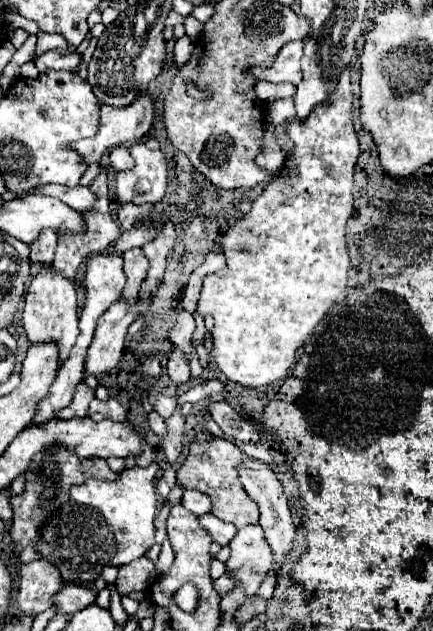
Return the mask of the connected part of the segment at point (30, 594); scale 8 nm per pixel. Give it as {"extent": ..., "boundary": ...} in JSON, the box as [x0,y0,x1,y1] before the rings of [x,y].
{"extent":[16,560,62,612],"boundary":[[[44,560],[24,564],[20,570],[20,592],[16,596],[22,612],[44,612],[52,606],[54,594],[62,588],[60,570]]]}

